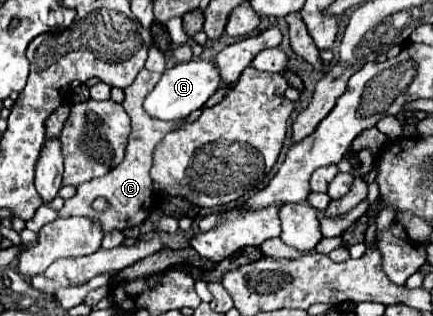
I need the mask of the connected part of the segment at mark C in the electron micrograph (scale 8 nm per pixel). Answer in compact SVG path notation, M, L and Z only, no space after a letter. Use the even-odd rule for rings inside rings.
M141 70L135 78L135 82L131 86L125 88L125 100L123 100L123 108L131 118L131 134L129 134L129 144L127 144L127 152L123 162L113 168L109 174L101 176L101 178L91 178L89 182L83 182L81 186L77 186L77 194L69 200L65 200L65 206L59 210L59 216L69 218L69 216L87 216L87 218L97 218L103 232L115 232L115 230L127 230L133 226L141 226L147 216L153 210L153 180L149 176L151 170L151 154L157 146L157 142L171 130L179 128L183 124L181 122L163 122L159 124L155 118L149 118L149 114L145 114L145 110L141 108L141 102L145 98L145 94L149 90L153 90L153 86L159 82L161 74L157 72L149 72L149 70ZM95 198L107 198L111 202L109 210L101 212L93 212L91 202Z

